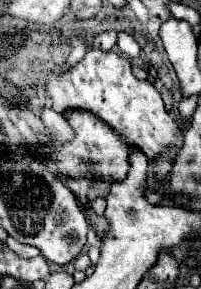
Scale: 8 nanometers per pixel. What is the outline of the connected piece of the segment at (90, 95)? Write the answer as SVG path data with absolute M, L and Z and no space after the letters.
M89 50L85 58L69 70L51 72L47 76L47 94L55 112L83 108L97 114L131 146L143 150L149 160L159 158L165 150L177 146L179 120L175 120L163 104L159 90L151 82L141 82L131 72L129 58L115 52Z

